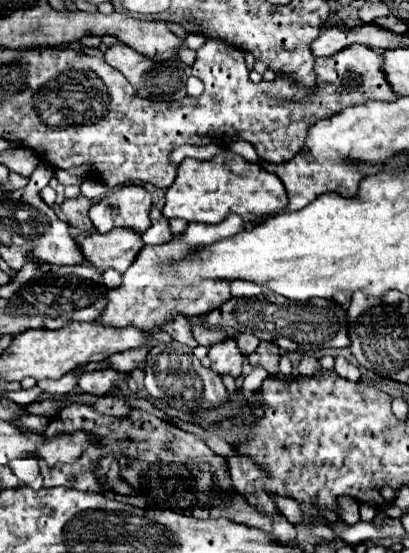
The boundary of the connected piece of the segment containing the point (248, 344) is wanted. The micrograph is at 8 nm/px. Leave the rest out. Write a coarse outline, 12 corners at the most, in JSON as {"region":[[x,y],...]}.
{"region":[[239,334],[237,346],[245,356],[255,352],[259,340],[253,334]]}

